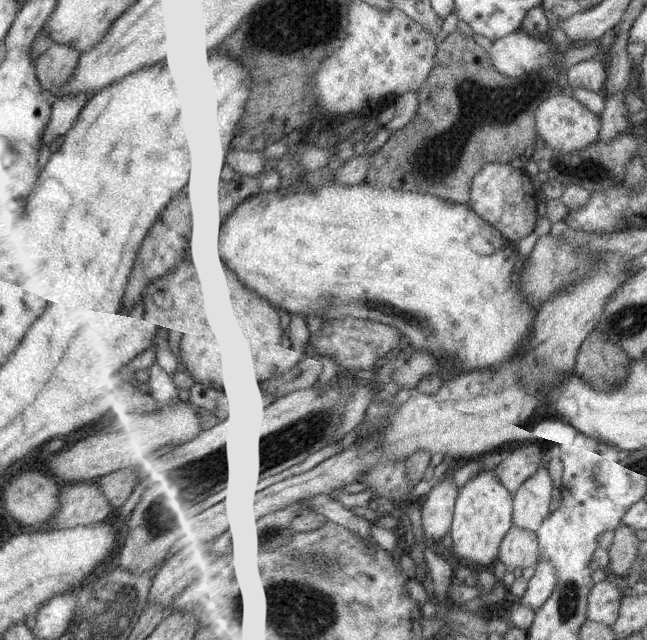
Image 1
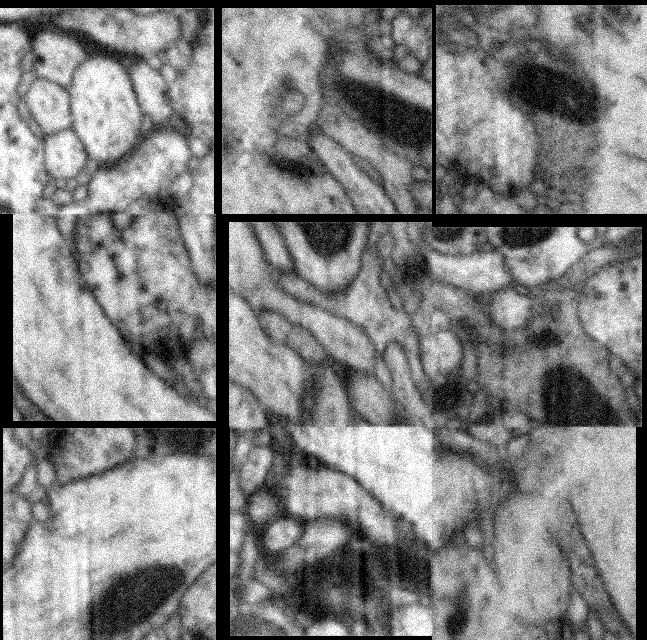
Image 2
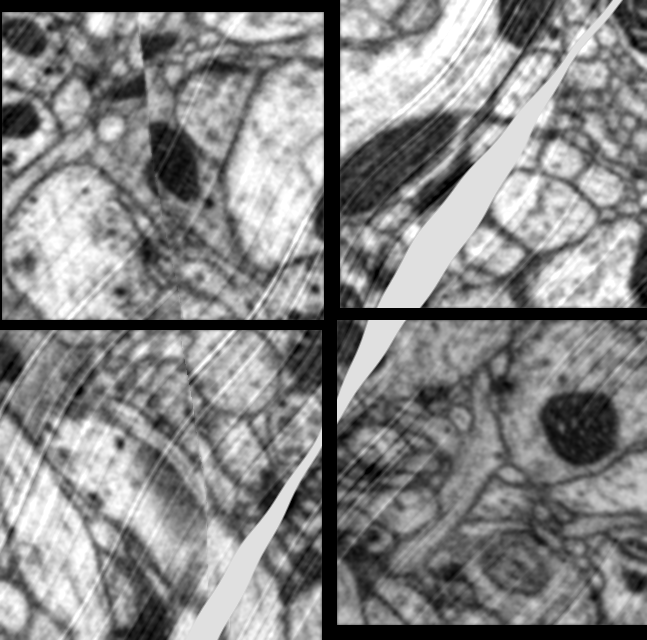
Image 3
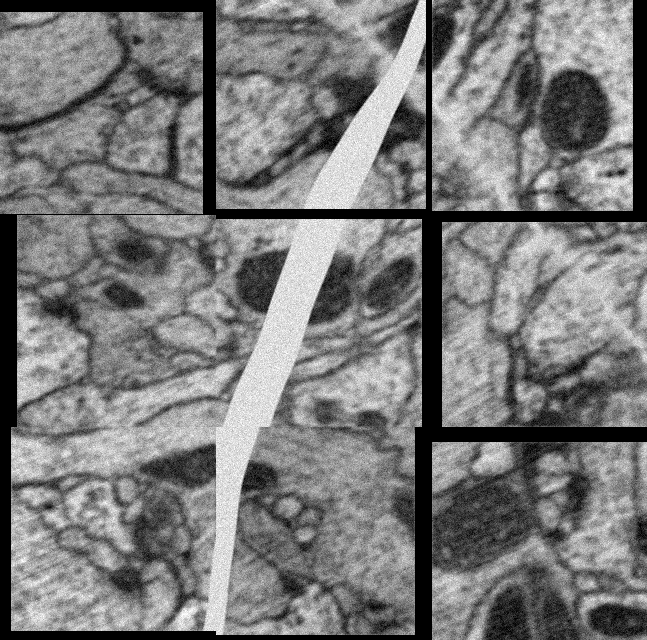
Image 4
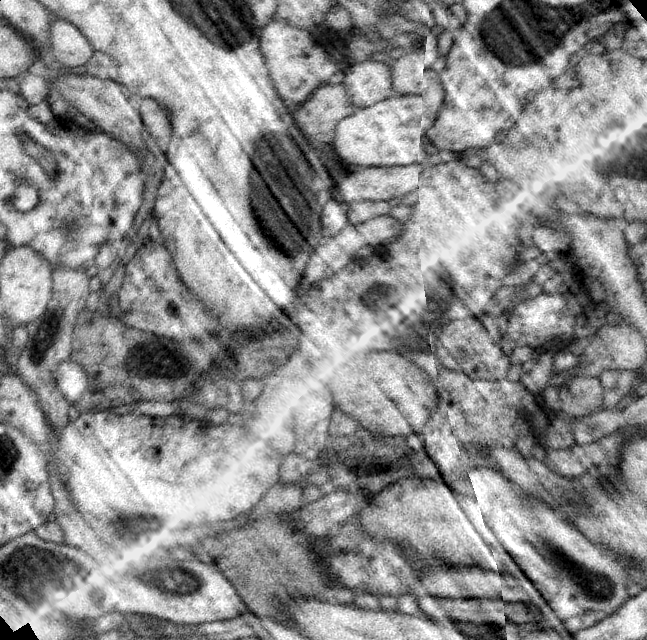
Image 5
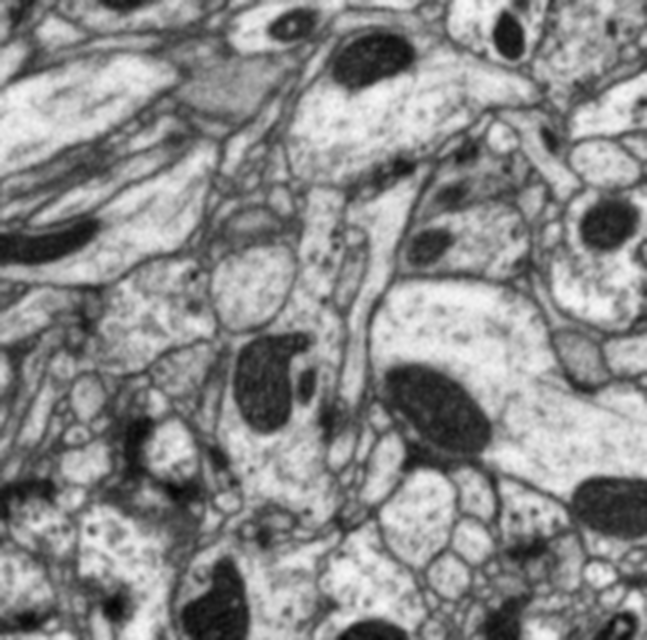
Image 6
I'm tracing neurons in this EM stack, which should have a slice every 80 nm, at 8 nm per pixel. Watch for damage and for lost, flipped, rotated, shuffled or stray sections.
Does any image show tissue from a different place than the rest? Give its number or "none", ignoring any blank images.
4

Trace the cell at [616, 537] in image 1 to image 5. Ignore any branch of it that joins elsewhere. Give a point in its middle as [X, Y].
[302, 8]

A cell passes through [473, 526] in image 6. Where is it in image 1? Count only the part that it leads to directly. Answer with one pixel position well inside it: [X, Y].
[530, 504]

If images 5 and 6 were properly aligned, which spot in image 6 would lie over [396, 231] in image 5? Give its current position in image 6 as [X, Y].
[336, 455]

